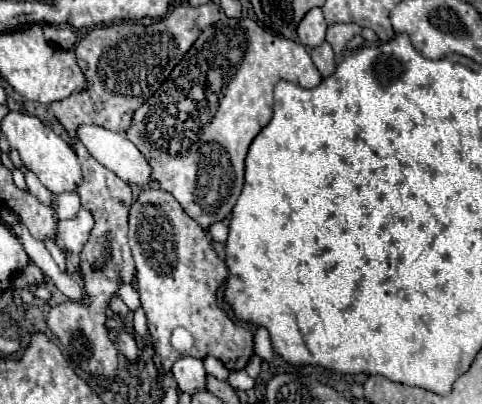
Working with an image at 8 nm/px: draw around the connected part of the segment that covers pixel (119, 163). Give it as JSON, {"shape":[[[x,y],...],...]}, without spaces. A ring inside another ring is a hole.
{"shape":[[[81,126],[75,132],[77,140],[87,148],[87,152],[105,168],[115,172],[121,180],[129,184],[147,184],[149,164],[141,152],[125,138],[123,132],[111,132],[101,126]]]}

